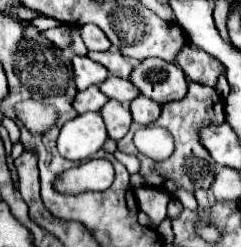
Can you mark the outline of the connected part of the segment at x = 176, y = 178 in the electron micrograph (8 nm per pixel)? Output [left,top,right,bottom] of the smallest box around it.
[118,83,224,191]

